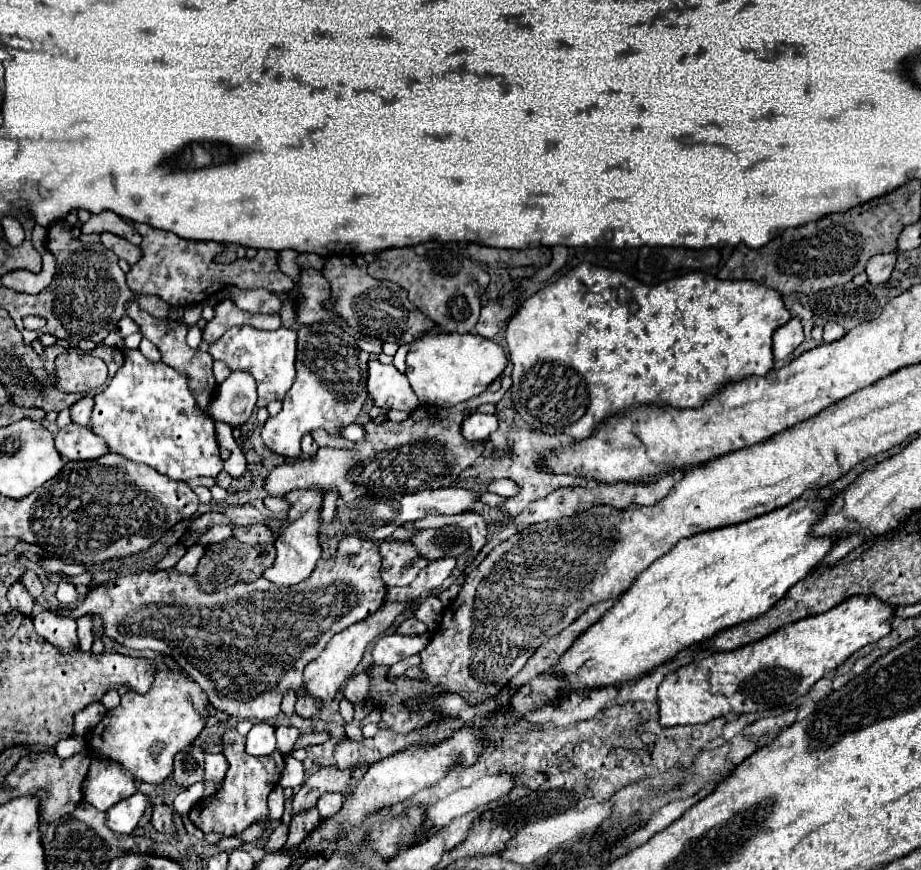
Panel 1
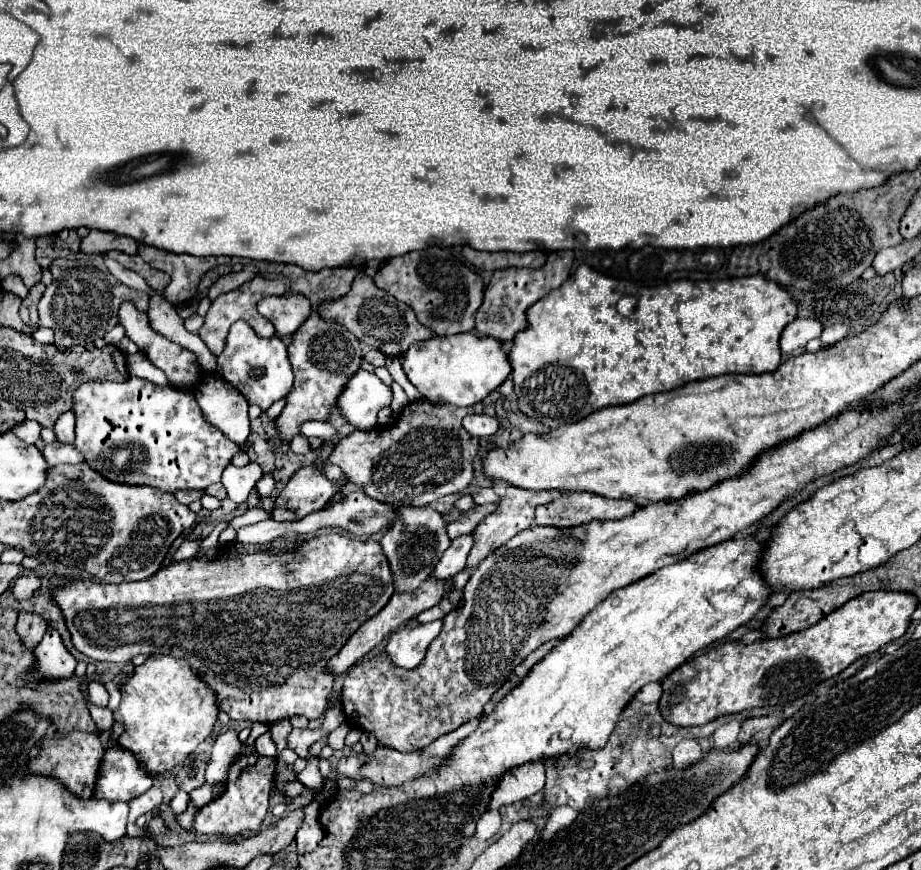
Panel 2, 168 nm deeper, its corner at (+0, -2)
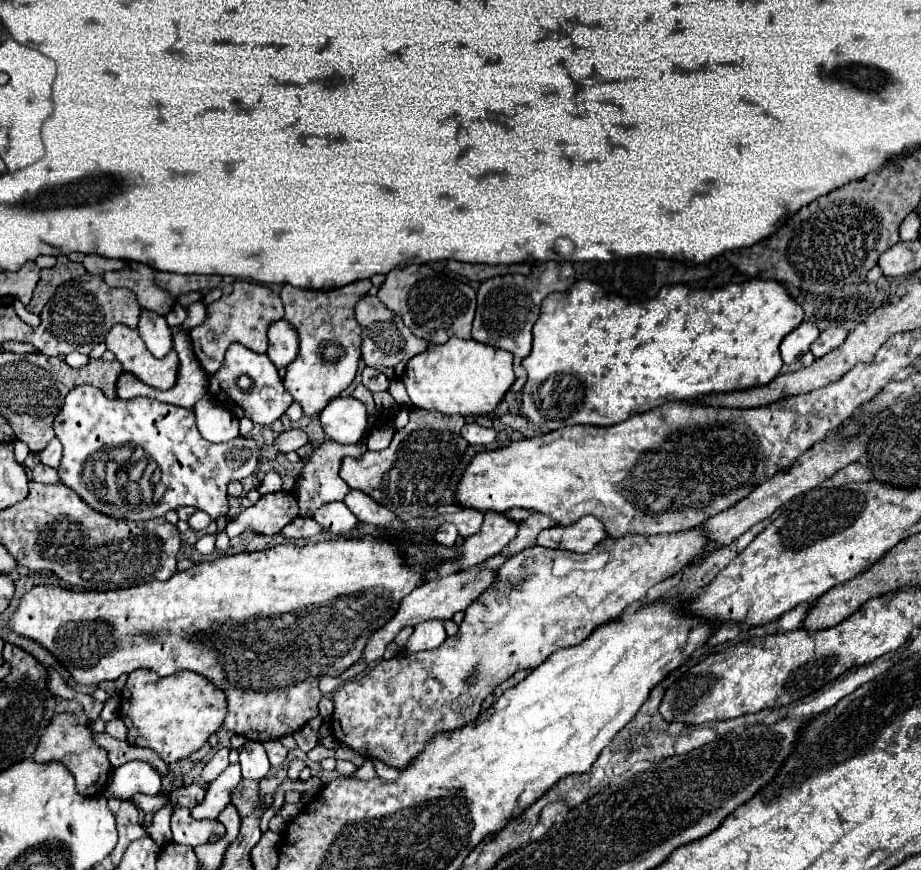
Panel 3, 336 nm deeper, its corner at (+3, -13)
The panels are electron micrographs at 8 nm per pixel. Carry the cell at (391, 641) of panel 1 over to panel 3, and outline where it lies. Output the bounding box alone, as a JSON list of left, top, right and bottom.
[406,619,446,651]

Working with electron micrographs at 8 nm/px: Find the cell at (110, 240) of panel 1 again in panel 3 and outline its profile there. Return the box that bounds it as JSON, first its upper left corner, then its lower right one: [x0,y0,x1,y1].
[104,263,176,315]

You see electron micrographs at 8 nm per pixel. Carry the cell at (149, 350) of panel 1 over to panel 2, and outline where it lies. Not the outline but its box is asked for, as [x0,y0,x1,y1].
[127,352,167,386]

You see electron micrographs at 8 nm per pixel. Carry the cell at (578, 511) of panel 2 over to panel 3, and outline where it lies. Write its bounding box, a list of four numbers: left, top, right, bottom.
[538,517,604,553]

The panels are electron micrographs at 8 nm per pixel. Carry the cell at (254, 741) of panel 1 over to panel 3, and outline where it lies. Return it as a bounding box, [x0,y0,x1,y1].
[240,741,270,781]

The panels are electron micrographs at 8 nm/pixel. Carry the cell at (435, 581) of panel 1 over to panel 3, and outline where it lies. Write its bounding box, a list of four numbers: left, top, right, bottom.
[456,511,518,569]

